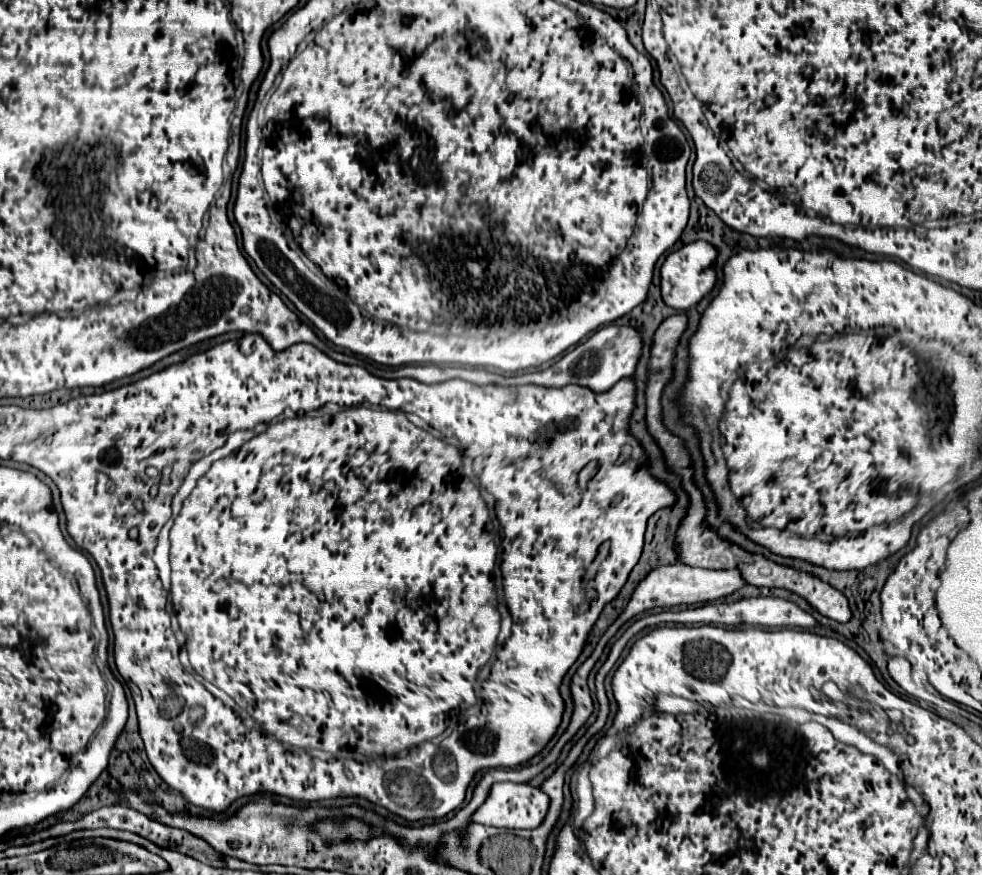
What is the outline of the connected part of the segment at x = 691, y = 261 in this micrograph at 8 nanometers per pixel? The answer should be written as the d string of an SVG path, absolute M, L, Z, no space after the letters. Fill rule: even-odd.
M693 241L673 251L661 267L663 301L673 309L689 309L697 305L717 283L717 271L715 271L717 255L719 251L709 241Z

